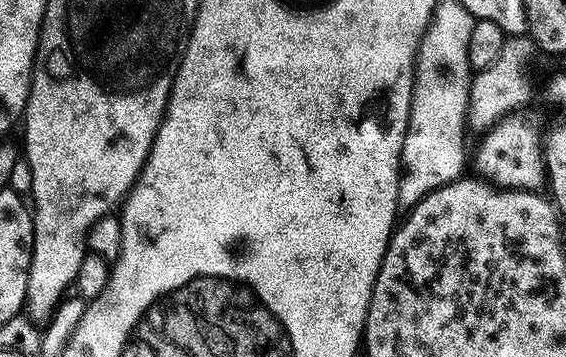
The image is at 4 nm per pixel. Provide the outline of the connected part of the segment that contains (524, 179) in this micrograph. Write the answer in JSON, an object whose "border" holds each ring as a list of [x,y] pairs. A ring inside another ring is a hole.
{"border":[[[512,113],[493,124],[488,131],[482,136],[483,139],[479,143],[479,148],[474,148],[473,151],[473,167],[477,172],[480,180],[494,185],[499,189],[506,189],[508,191],[532,191],[538,192],[539,186],[548,182],[547,161],[545,158],[545,139],[544,136],[539,136],[539,127],[531,119],[526,119],[523,113]]]}

